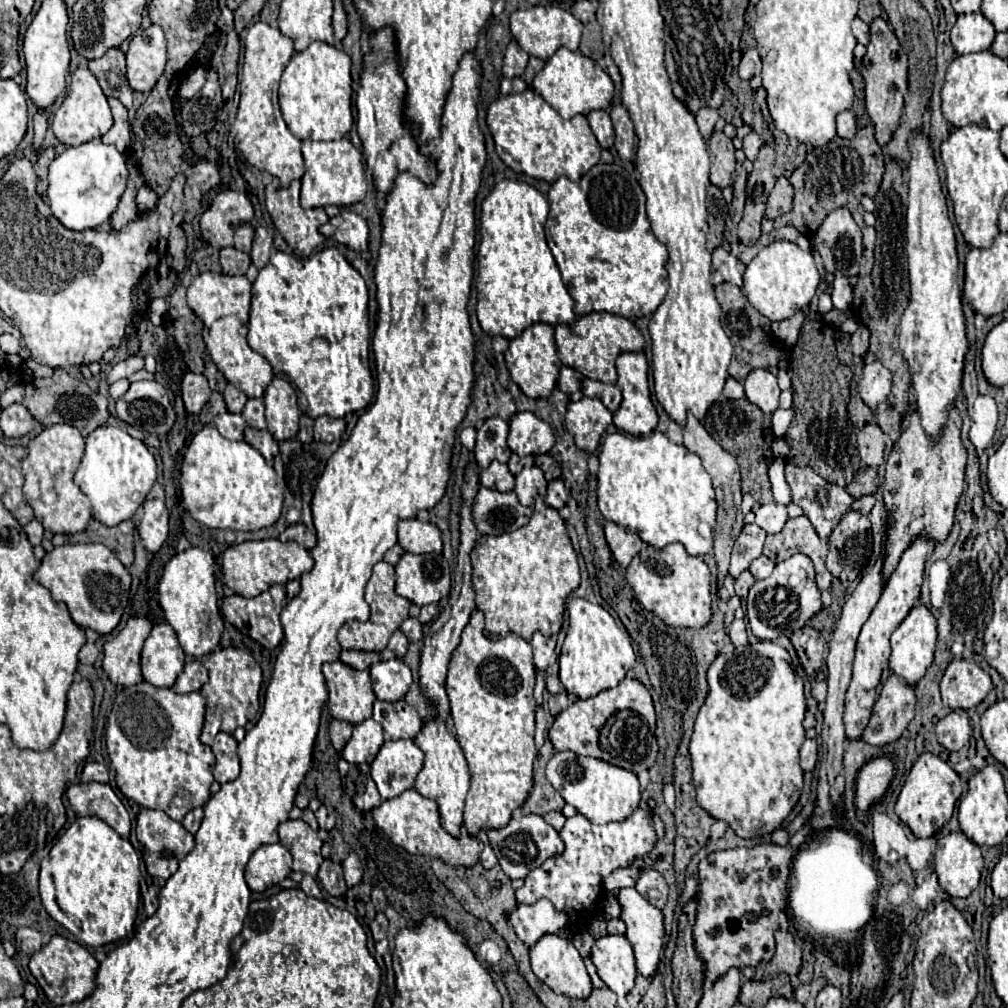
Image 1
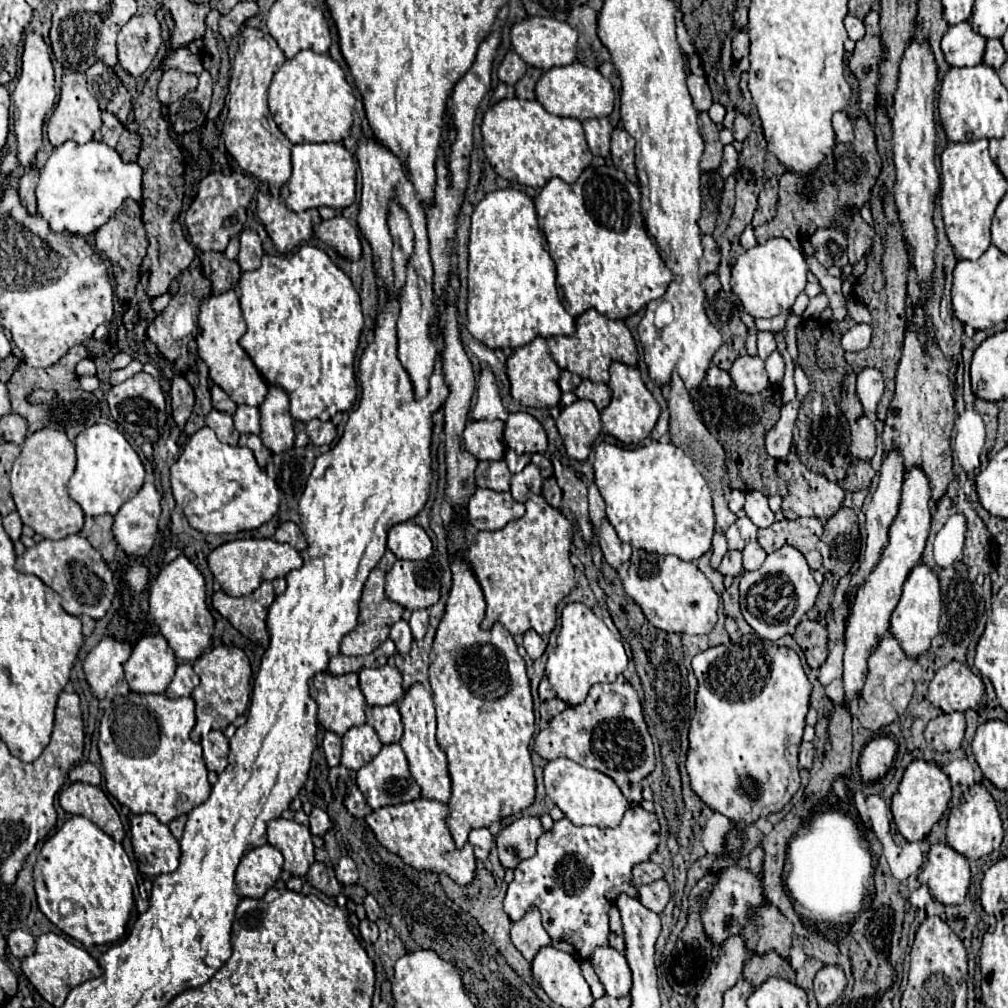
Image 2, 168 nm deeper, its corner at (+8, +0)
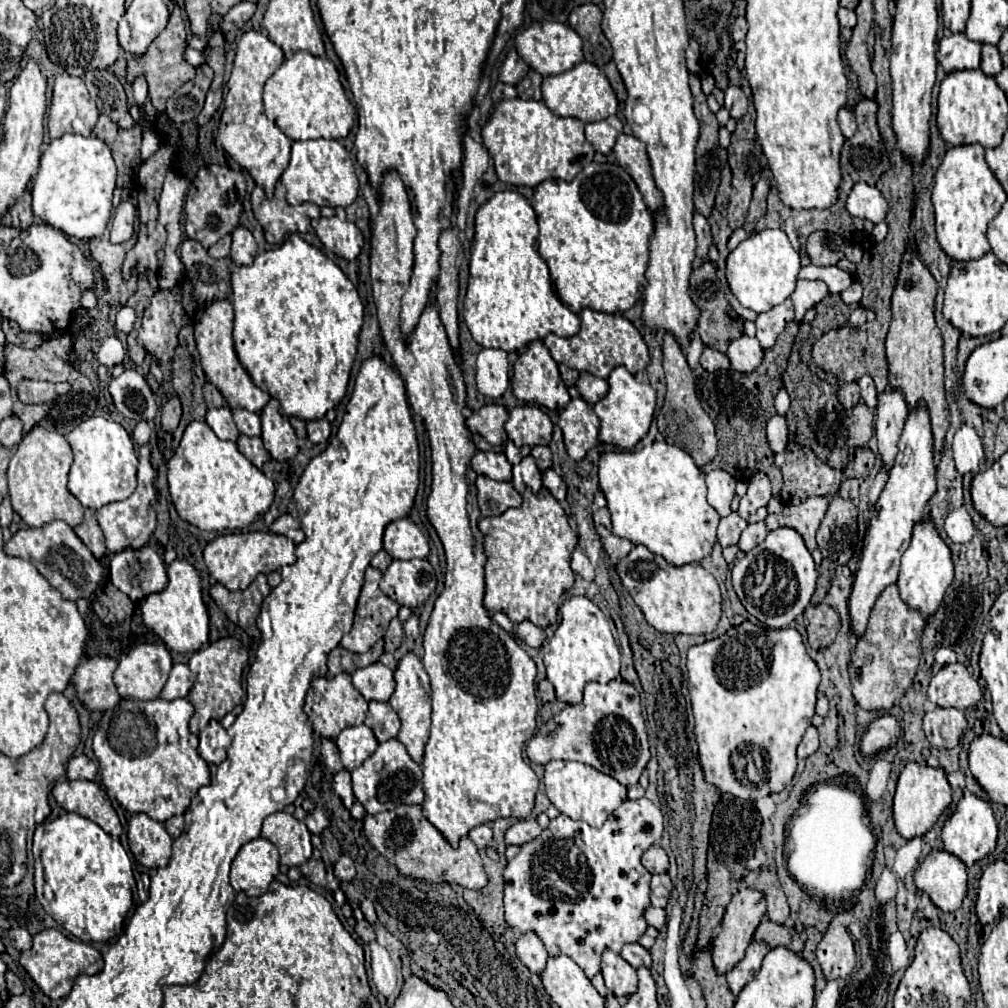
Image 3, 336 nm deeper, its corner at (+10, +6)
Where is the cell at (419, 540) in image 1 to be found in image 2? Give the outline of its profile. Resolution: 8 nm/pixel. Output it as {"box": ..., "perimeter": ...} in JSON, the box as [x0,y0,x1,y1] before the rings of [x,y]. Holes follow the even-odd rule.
{"box":[388,520,432,560],"perimeter":[[[412,520],[400,522],[388,532],[388,548],[402,560],[426,560],[432,556],[432,540]]]}

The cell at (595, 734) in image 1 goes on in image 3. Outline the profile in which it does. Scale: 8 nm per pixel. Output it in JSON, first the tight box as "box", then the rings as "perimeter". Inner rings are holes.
{"box":[526,676,650,786],"perimeter":[[[620,676],[608,684],[588,682],[584,700],[566,706],[558,716],[550,718],[528,742],[526,756],[542,766],[550,760],[576,760],[616,778],[622,786],[638,784],[640,772],[650,760],[650,750],[636,688]]]}

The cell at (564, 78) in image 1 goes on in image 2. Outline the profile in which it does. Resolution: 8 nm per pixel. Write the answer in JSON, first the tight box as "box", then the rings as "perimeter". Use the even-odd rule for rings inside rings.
{"box":[536,62,614,122],"perimeter":[[[572,62],[568,66],[554,66],[540,76],[536,82],[536,100],[554,116],[576,118],[582,122],[588,118],[608,116],[614,108],[614,90],[612,84],[596,68]]]}

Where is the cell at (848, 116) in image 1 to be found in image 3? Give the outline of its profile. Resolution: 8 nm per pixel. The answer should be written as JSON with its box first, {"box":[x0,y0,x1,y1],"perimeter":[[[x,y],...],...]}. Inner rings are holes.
{"box":[838,108,856,138],"perimeter":[[[842,108],[842,110],[838,112],[838,124],[840,124],[842,134],[844,134],[846,138],[854,136],[854,132],[856,132],[856,120],[854,120],[854,114],[852,114],[850,110]]]}

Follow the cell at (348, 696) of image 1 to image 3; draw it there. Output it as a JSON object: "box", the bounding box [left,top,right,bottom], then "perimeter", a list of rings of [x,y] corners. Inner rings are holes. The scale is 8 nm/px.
{"box":[304,672,368,738],"perimeter":[[[342,672],[334,678],[316,678],[306,694],[306,704],[304,704],[304,712],[308,716],[308,720],[312,722],[312,730],[322,736],[322,738],[336,738],[344,728],[348,726],[356,726],[362,724],[366,714],[368,714],[368,702],[364,700],[364,696],[352,686],[352,678],[350,674]]]}

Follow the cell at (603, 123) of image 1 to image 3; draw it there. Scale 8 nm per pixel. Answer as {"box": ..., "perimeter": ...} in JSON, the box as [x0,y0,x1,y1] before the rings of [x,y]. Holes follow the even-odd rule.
{"box":[586,116,622,154],"perimeter":[[[610,116],[600,122],[590,122],[586,124],[586,140],[594,146],[596,152],[600,154],[610,154],[616,138],[622,134],[622,122],[618,116]]]}

